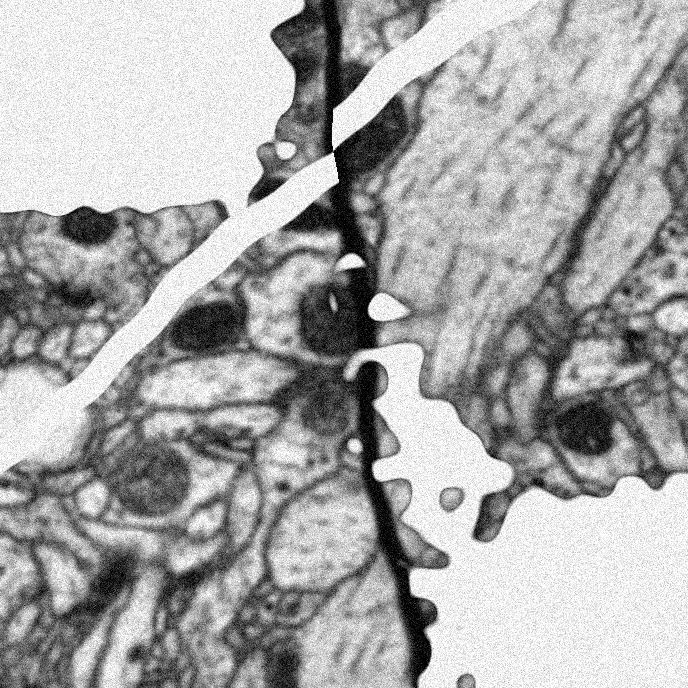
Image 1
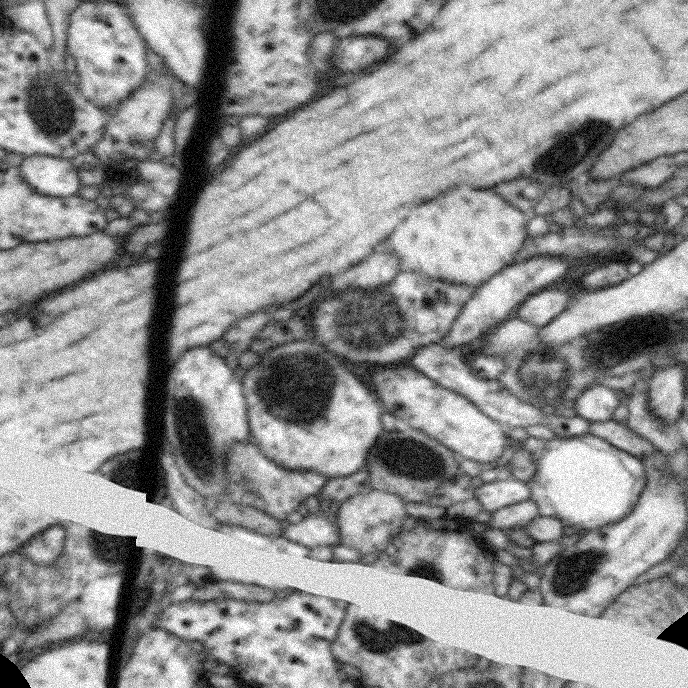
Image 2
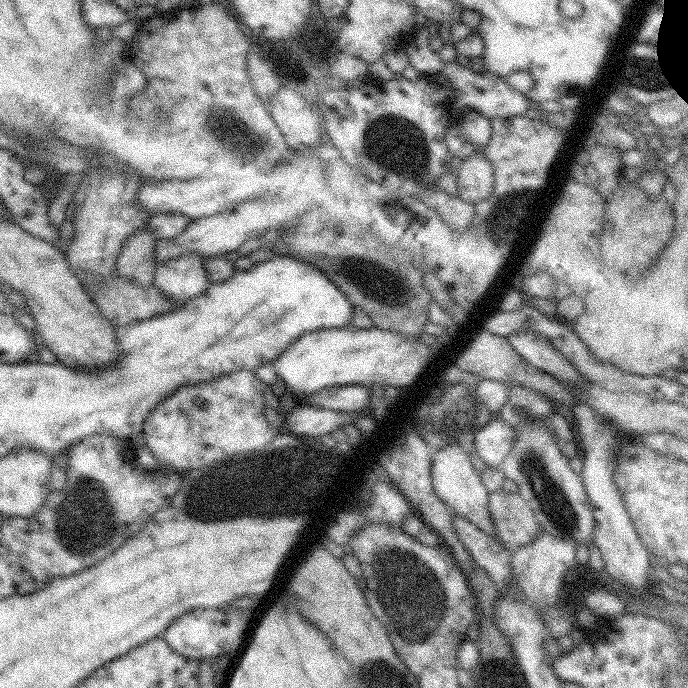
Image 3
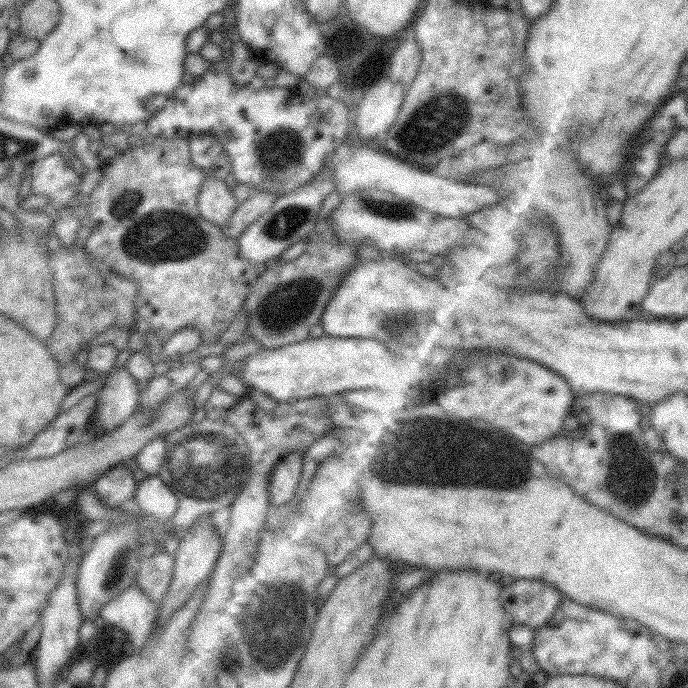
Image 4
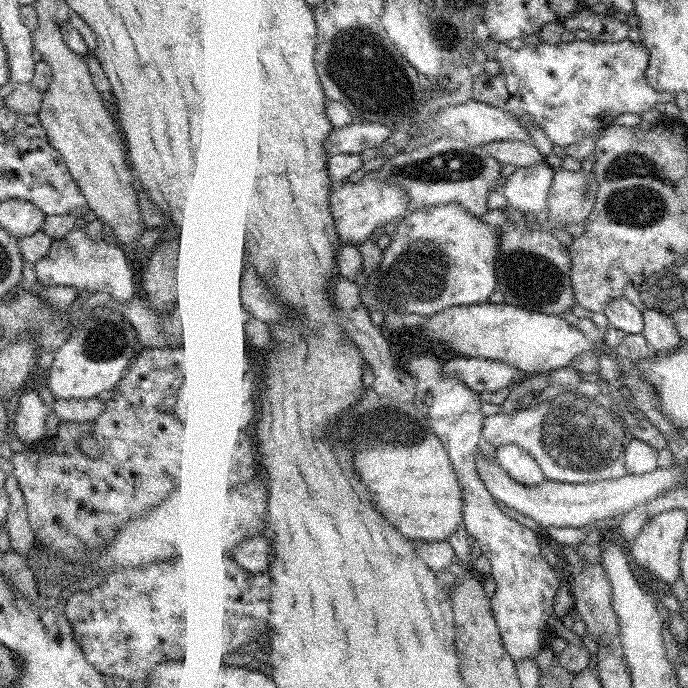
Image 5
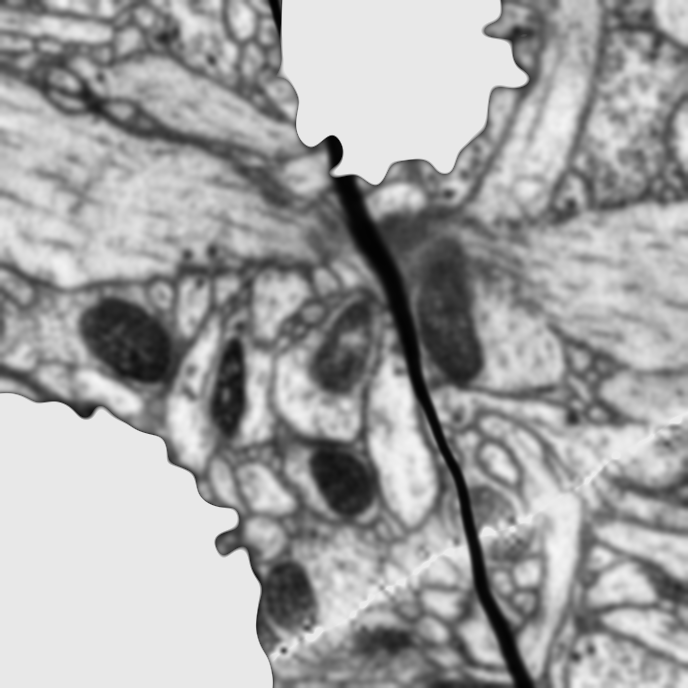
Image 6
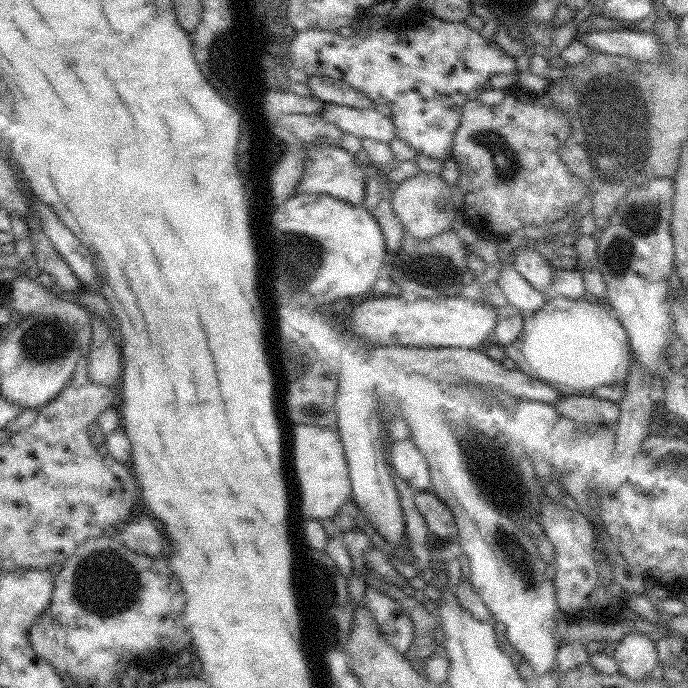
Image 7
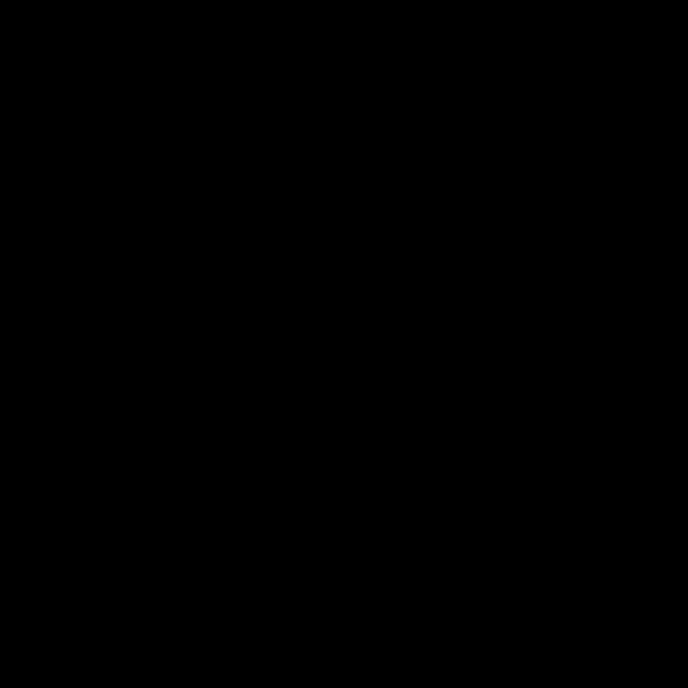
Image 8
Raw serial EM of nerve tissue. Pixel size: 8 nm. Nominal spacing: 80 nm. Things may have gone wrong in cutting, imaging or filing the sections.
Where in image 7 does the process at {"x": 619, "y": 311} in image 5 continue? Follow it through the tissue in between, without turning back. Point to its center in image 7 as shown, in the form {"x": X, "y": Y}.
{"x": 518, "y": 293}

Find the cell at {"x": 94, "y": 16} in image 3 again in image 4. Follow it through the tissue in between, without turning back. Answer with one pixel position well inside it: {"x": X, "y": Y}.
{"x": 538, "y": 0}

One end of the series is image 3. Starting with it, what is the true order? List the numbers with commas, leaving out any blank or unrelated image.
3, 4, 6, 5, 1, 2, 7

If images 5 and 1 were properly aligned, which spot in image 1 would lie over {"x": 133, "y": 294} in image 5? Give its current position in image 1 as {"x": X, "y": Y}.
{"x": 558, "y": 386}

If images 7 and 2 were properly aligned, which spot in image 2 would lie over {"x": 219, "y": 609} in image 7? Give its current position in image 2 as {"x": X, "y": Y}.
{"x": 463, "y": 30}

